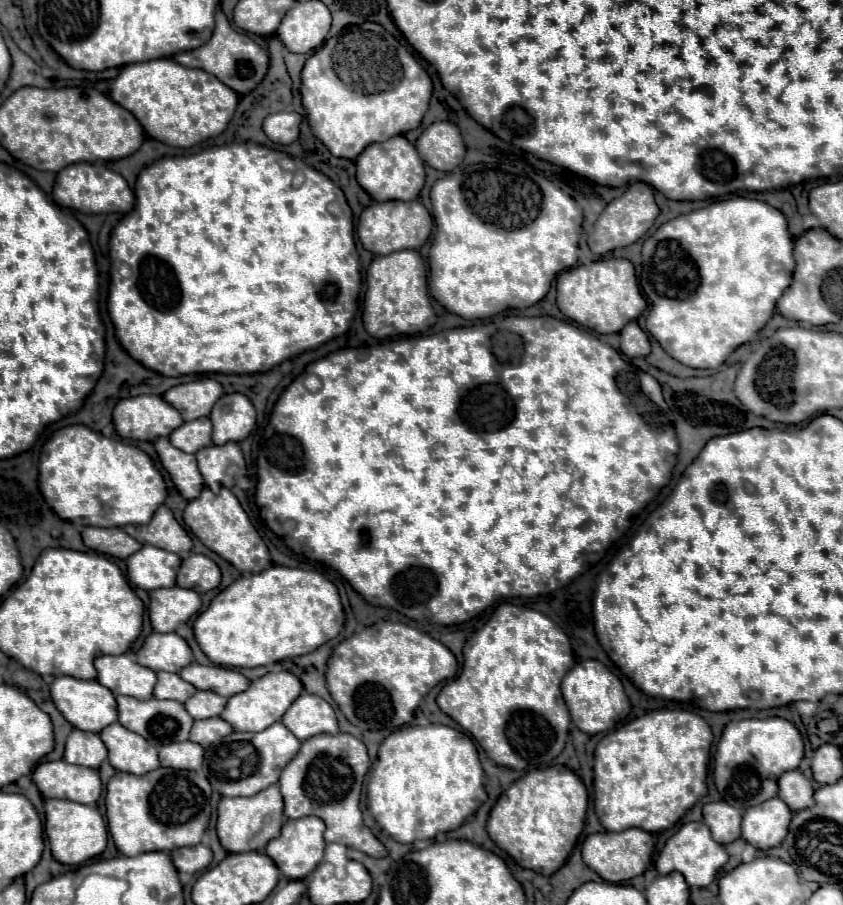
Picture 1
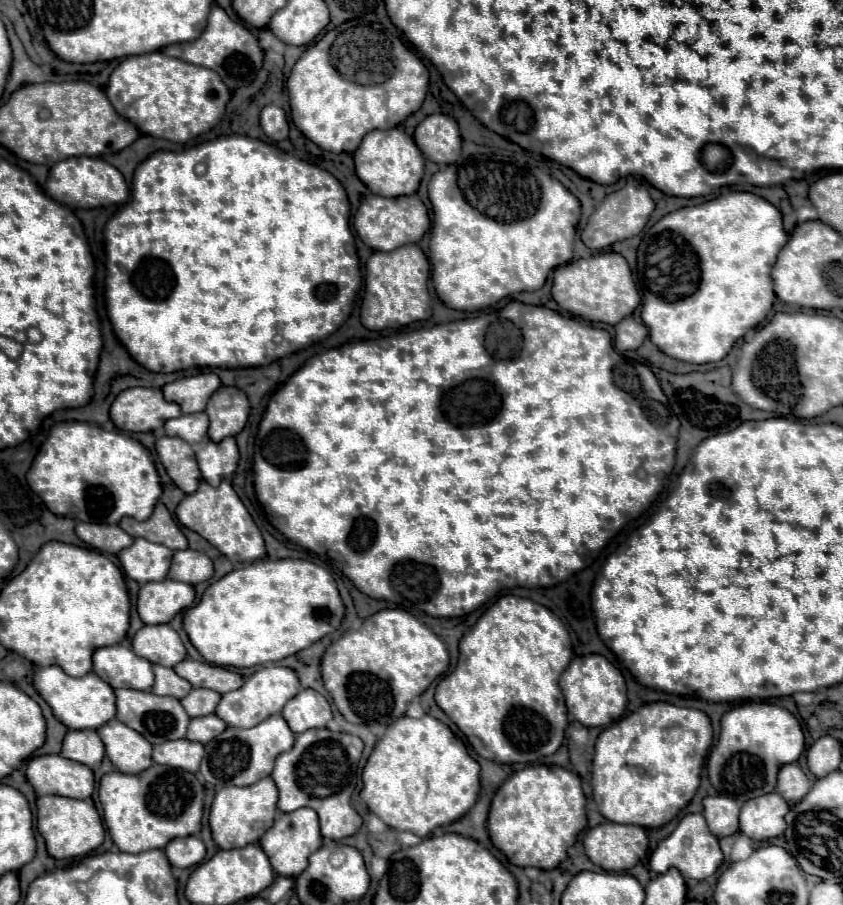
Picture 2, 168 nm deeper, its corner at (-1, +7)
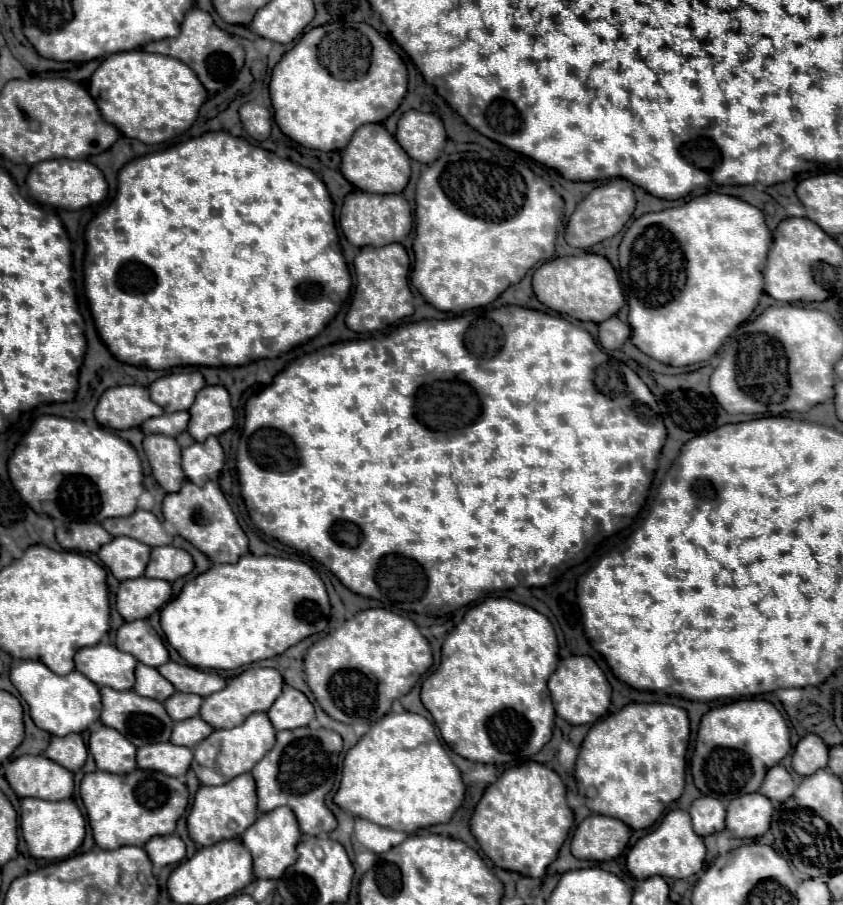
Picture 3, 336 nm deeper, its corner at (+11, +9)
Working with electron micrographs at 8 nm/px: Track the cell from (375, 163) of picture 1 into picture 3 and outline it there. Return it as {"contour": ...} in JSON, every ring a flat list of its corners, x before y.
{"contour":[[371,123,371,125,359,127,353,133,353,139,349,141,349,145,343,149,341,173,351,185,355,185,361,191,401,193,411,175,411,159,409,155,405,155,401,145,381,123]]}

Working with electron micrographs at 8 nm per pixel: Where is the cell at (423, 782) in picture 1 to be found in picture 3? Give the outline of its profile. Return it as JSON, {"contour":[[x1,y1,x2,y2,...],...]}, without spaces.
{"contour":[[387,713,379,719,369,733,365,733,355,747,351,747,343,759,343,777,333,803,343,811,373,821,381,827,389,827,403,833,415,833,417,829,449,823,455,809,461,805,465,785,457,765,447,755,445,747,439,743,433,725,415,713]]}

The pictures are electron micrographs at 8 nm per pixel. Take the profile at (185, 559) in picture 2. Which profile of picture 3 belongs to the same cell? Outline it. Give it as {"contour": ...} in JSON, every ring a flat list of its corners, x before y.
{"contour":[[165,545,151,549,151,561,145,569,145,577,175,581,179,577,189,575,191,571,193,571,191,555,173,545]]}

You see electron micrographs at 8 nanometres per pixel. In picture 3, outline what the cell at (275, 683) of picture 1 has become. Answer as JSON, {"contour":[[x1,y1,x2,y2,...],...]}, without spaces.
{"contour":[[253,667,233,677,223,691,217,691,205,697,199,715,213,729,233,729,233,727,239,727,251,713,259,713,259,711,265,713,275,703,275,699,281,695,281,689,283,689,283,677,277,669]]}

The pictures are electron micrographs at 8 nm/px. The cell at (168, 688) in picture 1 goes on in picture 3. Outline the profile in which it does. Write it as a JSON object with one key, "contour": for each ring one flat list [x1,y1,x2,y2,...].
{"contour":[[143,663,135,667,135,687,133,689,143,697,151,697,161,703,175,693,175,687,155,667,149,667]]}

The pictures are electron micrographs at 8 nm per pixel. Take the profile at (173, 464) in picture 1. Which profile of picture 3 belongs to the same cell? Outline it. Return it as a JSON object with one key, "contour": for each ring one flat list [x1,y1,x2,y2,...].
{"contour":[[147,435,143,439,143,449,157,483,167,493,179,491,185,475,181,469,181,447,177,441,167,435]]}

